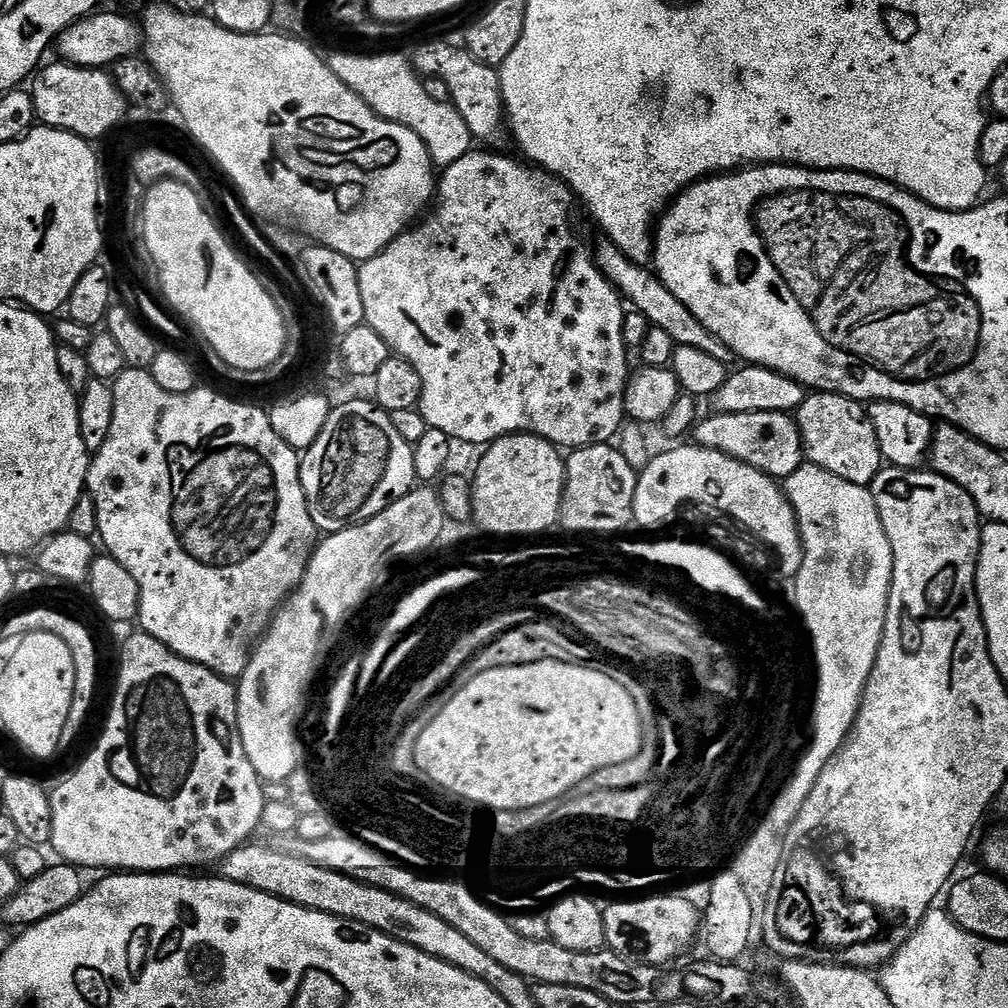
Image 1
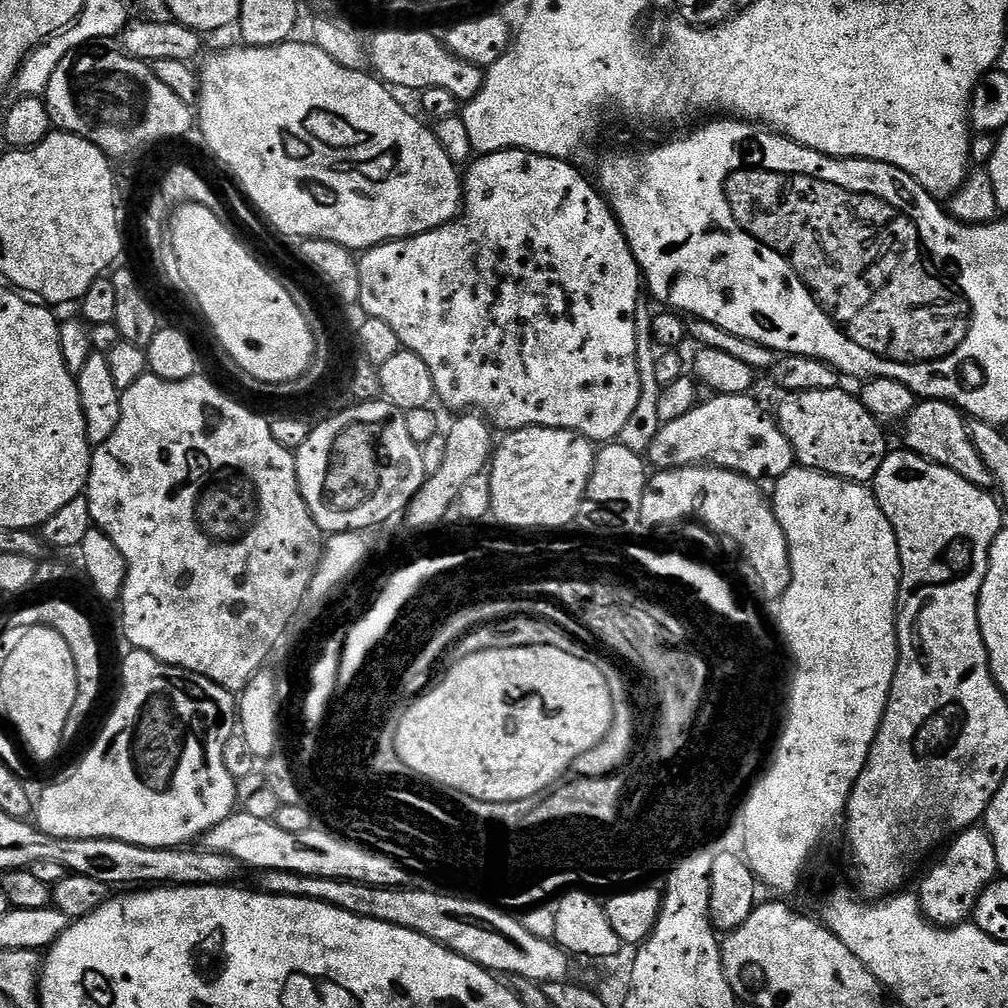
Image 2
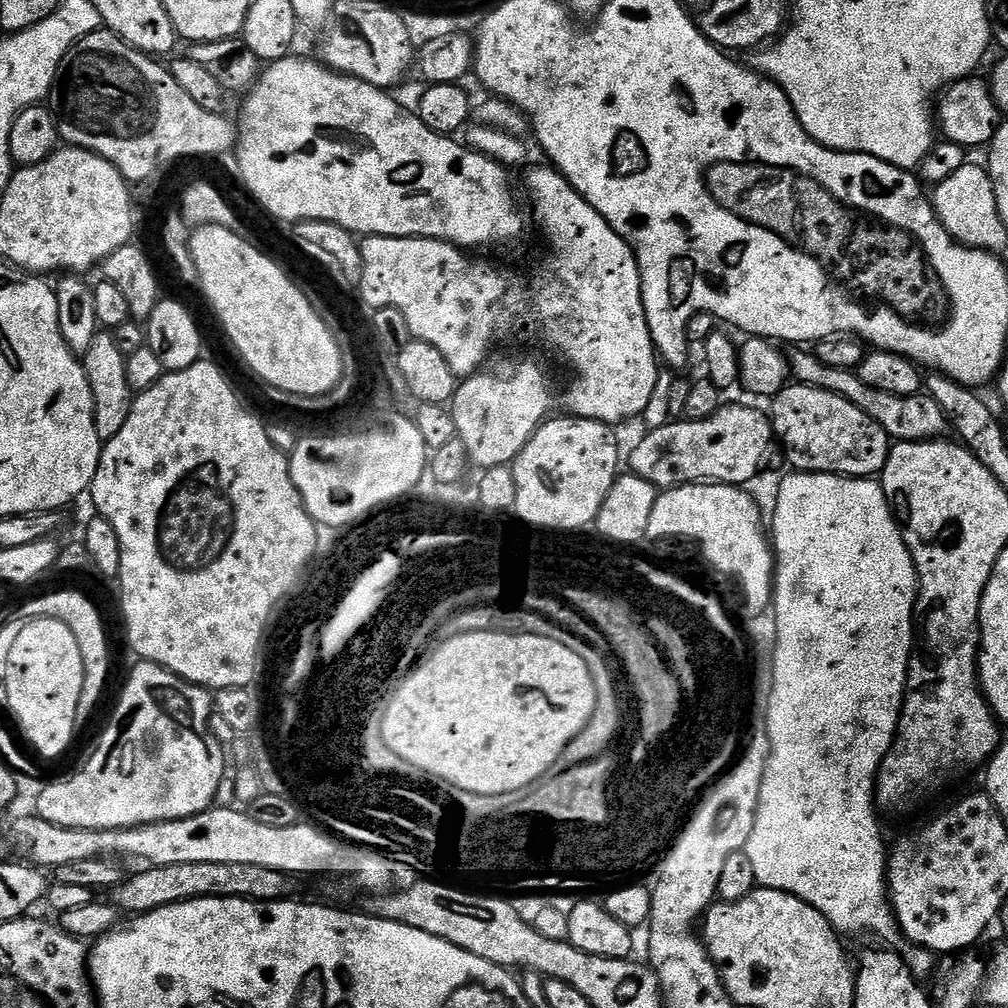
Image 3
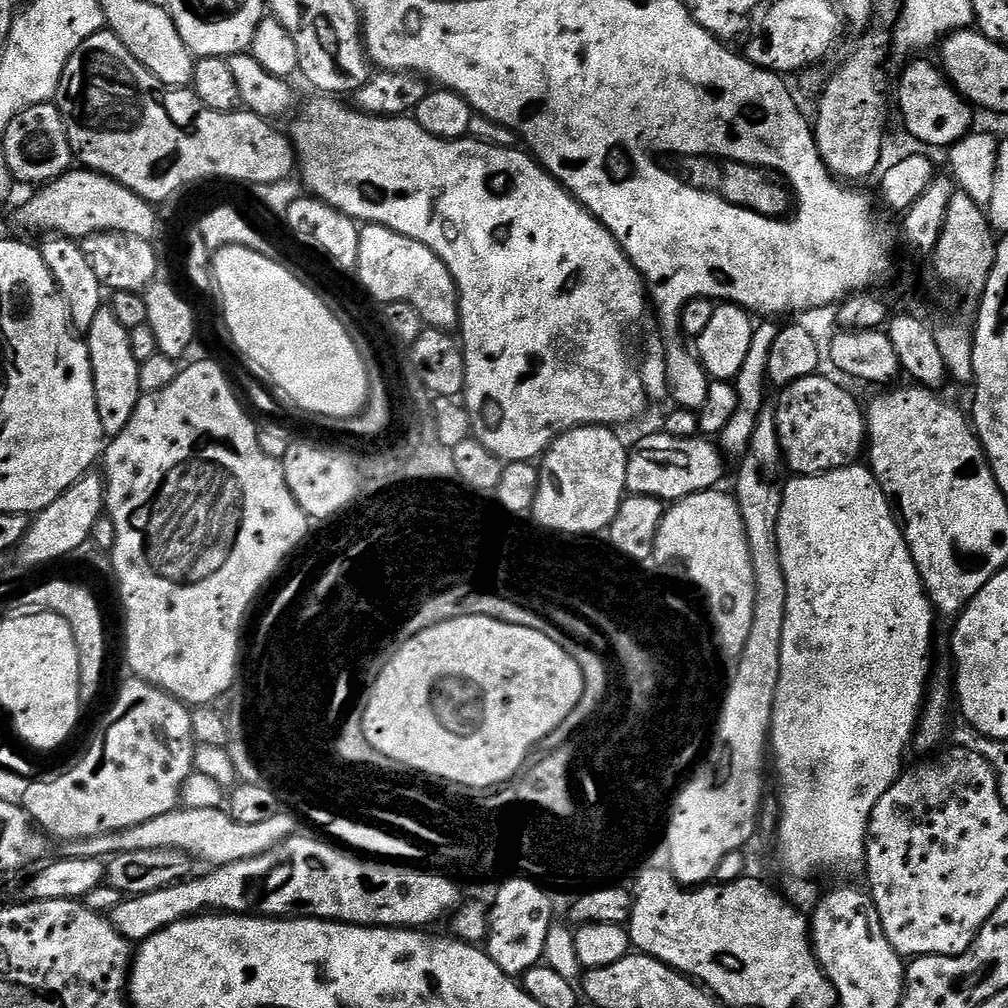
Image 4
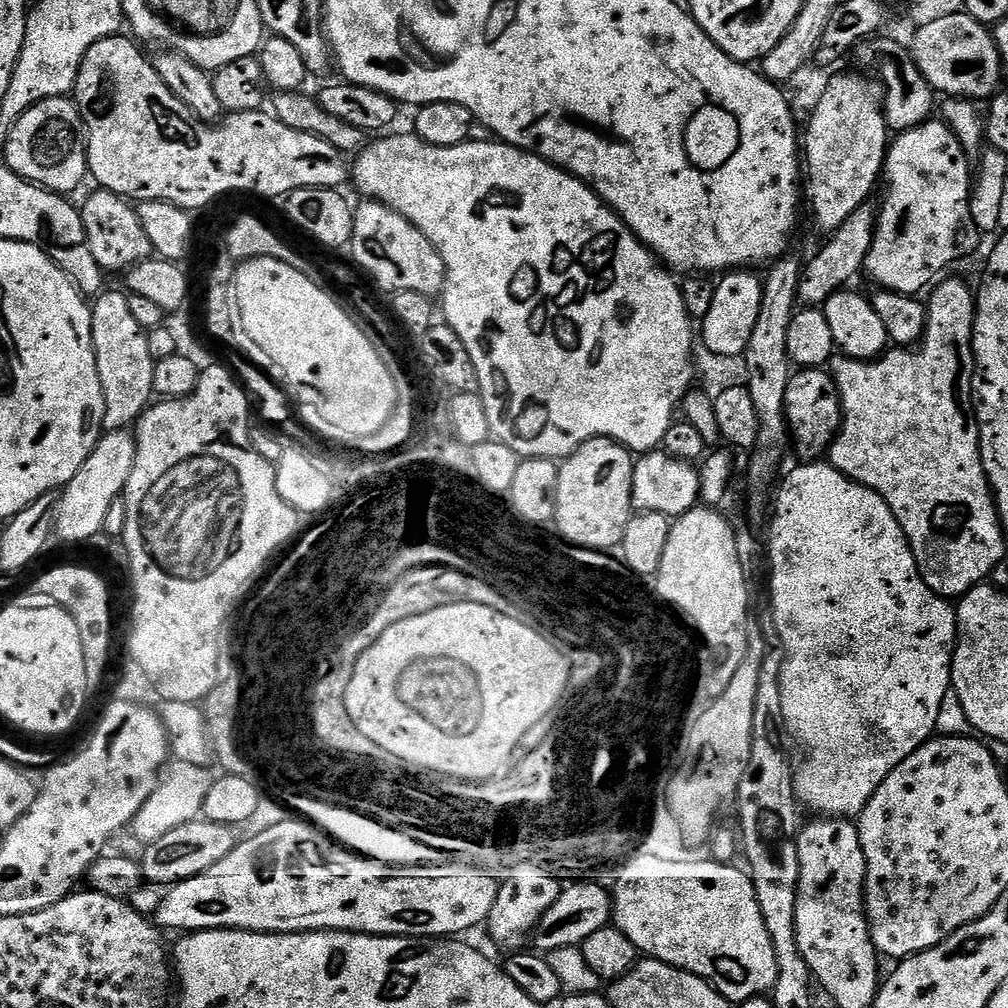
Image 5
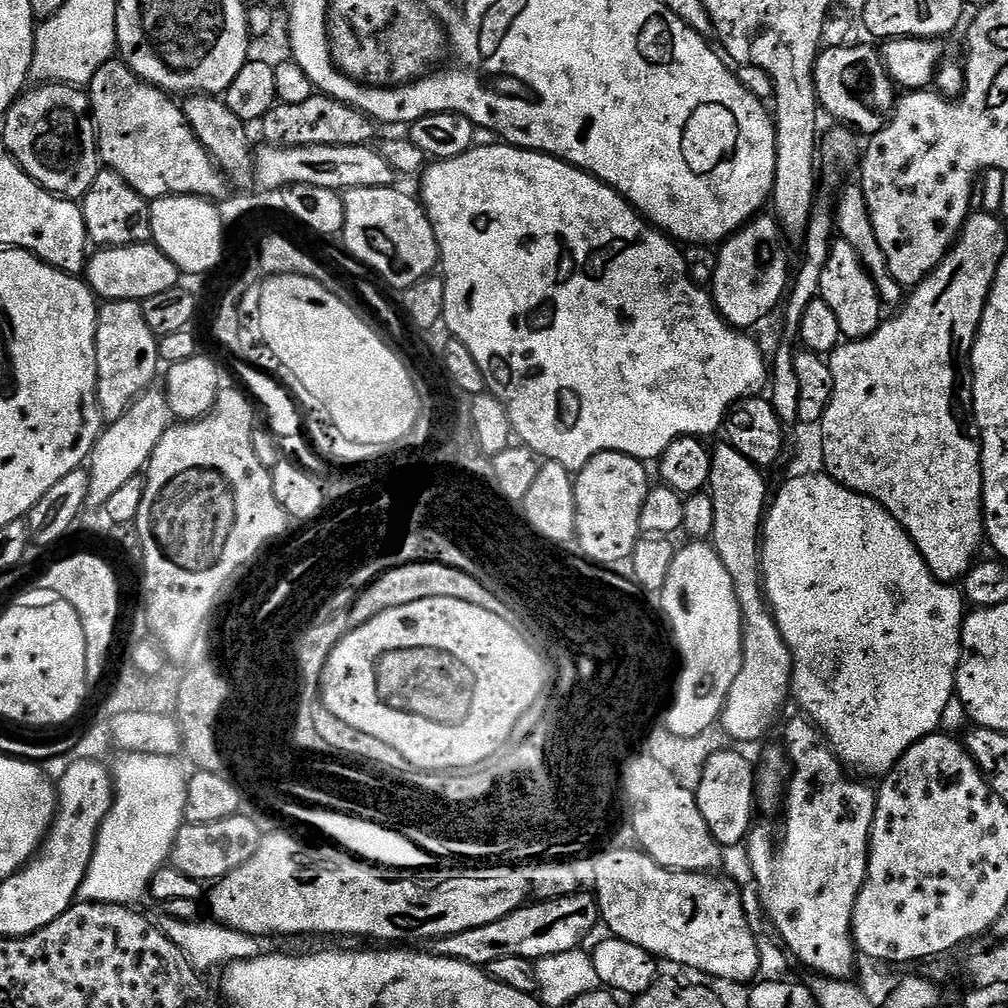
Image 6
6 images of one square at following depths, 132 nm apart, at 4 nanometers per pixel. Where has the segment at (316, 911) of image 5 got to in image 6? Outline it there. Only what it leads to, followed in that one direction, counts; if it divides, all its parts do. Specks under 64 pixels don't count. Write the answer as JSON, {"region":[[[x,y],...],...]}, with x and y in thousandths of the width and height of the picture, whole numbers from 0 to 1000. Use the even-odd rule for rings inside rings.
{"region":[[[266,825],[261,830],[259,837],[256,839],[255,846],[243,858],[237,859],[234,863],[228,866],[226,869],[222,869],[217,873],[213,874],[209,878],[208,884],[205,886],[204,893],[210,896],[210,909],[209,912],[215,917],[222,917],[226,921],[231,921],[237,925],[243,925],[249,929],[256,929],[259,931],[265,931],[265,929],[366,929],[369,933],[389,933],[385,935],[405,935],[401,933],[418,933],[418,935],[424,935],[432,933],[435,929],[445,929],[446,927],[454,927],[458,923],[466,923],[467,921],[473,921],[474,919],[482,919],[486,915],[494,915],[498,911],[502,911],[502,907],[506,907],[510,903],[521,900],[522,894],[525,892],[524,881],[526,885],[526,873],[524,877],[524,869],[519,865],[519,860],[513,859],[514,861],[490,861],[494,859],[474,859],[478,861],[468,861],[465,865],[429,865],[430,863],[394,863],[392,861],[386,861],[384,859],[374,859],[364,853],[358,853],[354,851],[350,846],[344,843],[338,843],[333,839],[325,839],[329,841],[316,841],[313,837],[301,837],[294,829],[289,829],[286,825]]]}

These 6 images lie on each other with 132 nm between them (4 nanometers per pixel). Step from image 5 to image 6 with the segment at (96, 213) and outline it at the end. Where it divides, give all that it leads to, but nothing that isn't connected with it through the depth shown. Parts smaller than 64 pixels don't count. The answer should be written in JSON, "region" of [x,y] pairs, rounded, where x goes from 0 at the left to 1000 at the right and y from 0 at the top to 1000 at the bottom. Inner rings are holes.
{"region":[[[100,169],[95,180],[81,196],[87,237],[99,246],[120,246],[130,242],[146,242],[151,237],[151,207],[116,171]]]}

